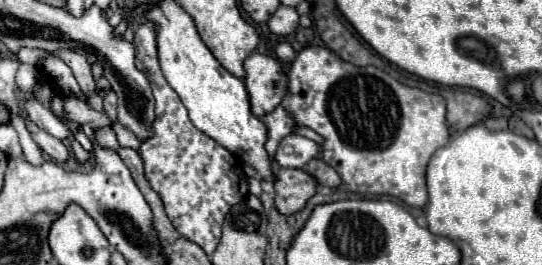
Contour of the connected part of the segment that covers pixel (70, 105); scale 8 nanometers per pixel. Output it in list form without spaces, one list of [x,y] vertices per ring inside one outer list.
[[[65,98],[63,100],[63,108],[65,108],[65,114],[69,120],[73,122],[79,122],[79,124],[85,124],[85,122],[91,122],[91,124],[101,124],[103,126],[109,126],[111,120],[107,118],[107,114],[101,114],[101,112],[95,112],[95,110],[89,110],[89,106],[79,100],[79,98]]]

